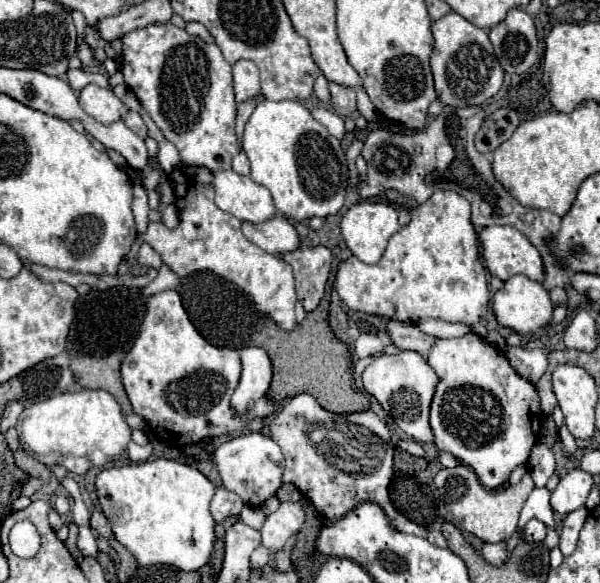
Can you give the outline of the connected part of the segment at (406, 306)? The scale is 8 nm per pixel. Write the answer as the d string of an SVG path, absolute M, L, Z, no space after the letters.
M436 190L424 204L410 210L410 224L400 228L388 242L388 248L378 264L364 264L356 256L340 262L336 272L336 292L340 300L356 312L384 316L388 320L418 322L422 318L438 318L446 322L464 322L472 326L472 332L486 338L486 326L480 322L490 306L490 290L486 282L486 268L480 260L478 236L470 220L470 202L452 192Z

